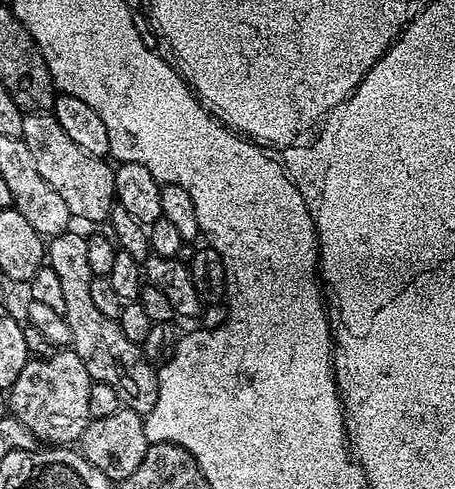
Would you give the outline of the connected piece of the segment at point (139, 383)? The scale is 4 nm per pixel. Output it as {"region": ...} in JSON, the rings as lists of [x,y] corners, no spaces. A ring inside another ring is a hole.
{"region":[[[71,228],[64,234],[49,239],[46,257],[52,272],[60,279],[64,296],[64,314],[70,329],[70,346],[74,353],[84,360],[84,368],[88,368],[91,379],[100,384],[108,384],[116,392],[119,403],[127,410],[135,410],[143,416],[156,408],[158,395],[158,370],[155,363],[147,362],[141,345],[128,336],[120,328],[116,320],[109,319],[95,307],[91,299],[91,285],[94,278],[92,268],[88,268],[87,235],[77,234]]]}

